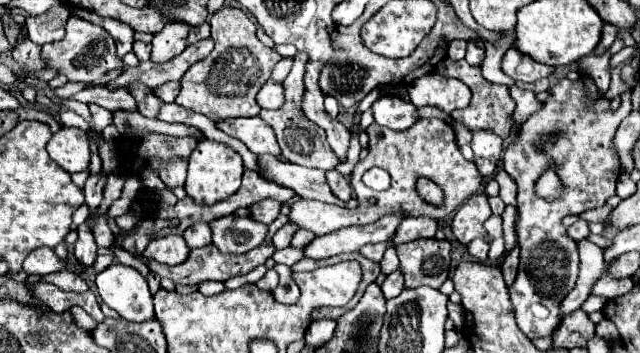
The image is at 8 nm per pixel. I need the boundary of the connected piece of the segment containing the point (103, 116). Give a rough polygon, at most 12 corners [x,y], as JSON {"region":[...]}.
{"region":[[91,104],[93,122],[99,122],[101,128],[111,124],[109,110]]}

